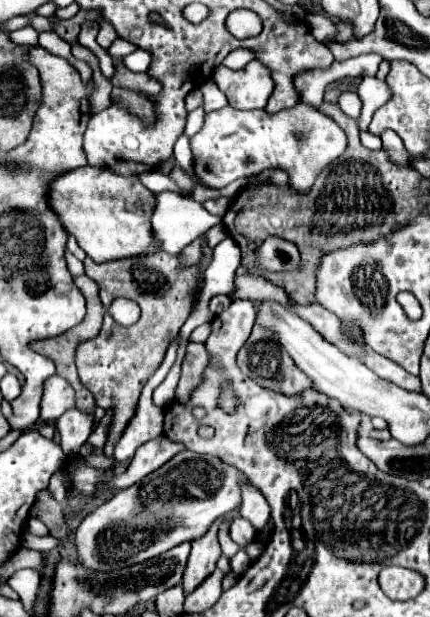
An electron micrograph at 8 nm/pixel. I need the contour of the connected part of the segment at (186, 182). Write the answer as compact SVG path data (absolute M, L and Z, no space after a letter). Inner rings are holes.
M174 165L174 169L168 173L168 177L182 189L182 195L184 195L184 197L188 197L188 195L194 191L194 187L196 187L194 181L190 179L190 175L188 175L184 169L180 169L178 165Z

